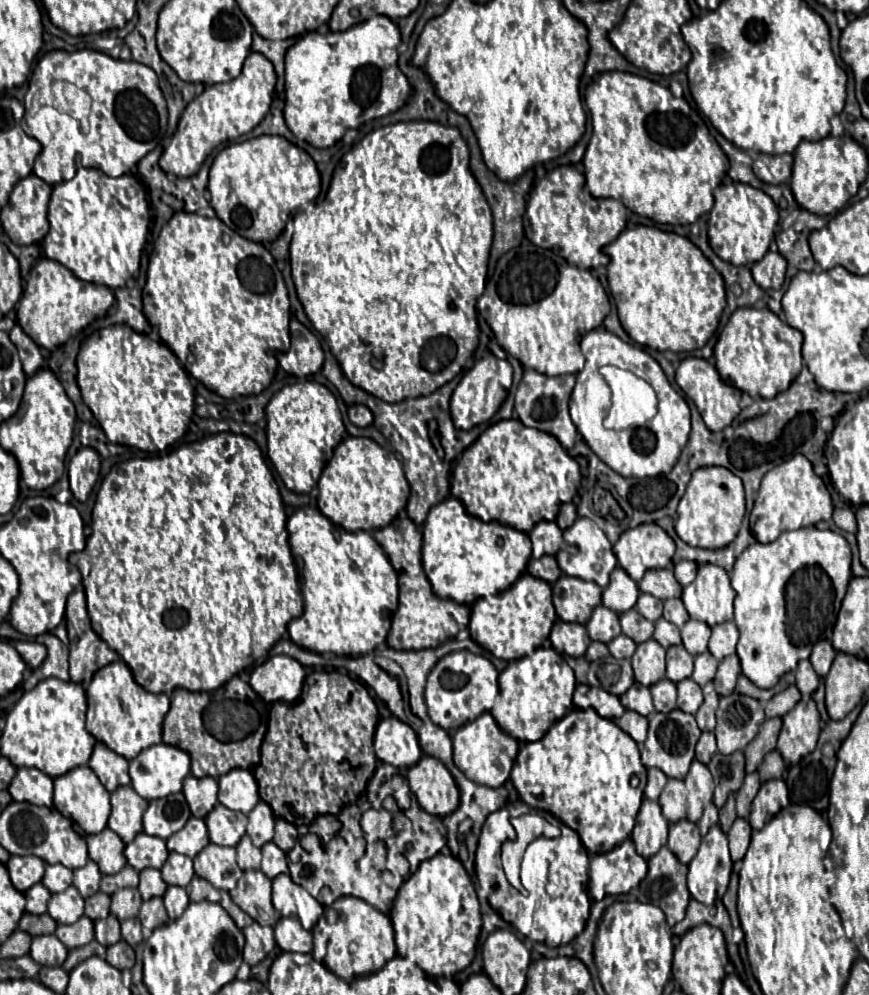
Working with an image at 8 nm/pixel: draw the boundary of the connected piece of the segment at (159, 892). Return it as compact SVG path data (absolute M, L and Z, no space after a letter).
M147 868L139 874L139 892L141 892L141 898L143 900L149 900L153 896L163 896L165 890L167 890L167 884L163 882L161 878L161 872L155 870L155 868Z

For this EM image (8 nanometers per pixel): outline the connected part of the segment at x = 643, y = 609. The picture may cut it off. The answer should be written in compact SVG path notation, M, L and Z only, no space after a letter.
M639 594L639 600L637 600L635 608L639 610L641 616L645 616L645 618L651 620L651 622L659 620L661 614L663 614L663 602L657 600L657 598L651 596L651 594Z

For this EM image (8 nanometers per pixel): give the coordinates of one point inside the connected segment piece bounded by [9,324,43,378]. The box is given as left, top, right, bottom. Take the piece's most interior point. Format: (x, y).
(31, 356)

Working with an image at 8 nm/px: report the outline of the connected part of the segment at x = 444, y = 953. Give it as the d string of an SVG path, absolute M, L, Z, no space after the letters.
M437 854L421 862L415 874L401 886L399 896L391 908L391 922L395 928L395 944L399 956L413 956L419 968L429 976L453 978L465 970L477 950L481 932L481 910L475 886L455 856Z

